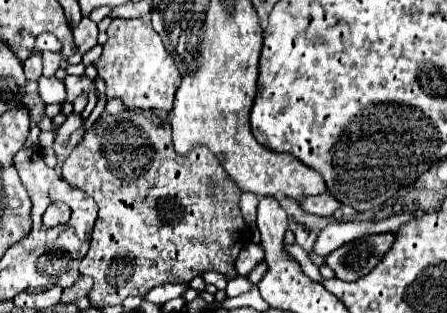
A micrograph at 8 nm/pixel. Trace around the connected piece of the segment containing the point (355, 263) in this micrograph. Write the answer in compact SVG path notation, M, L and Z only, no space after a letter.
M380 233L356 239L328 255L328 267L342 281L356 281L370 273L388 247L394 243L392 233Z

